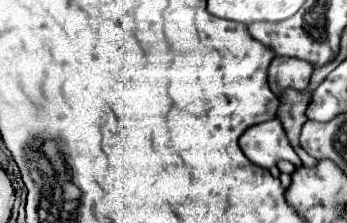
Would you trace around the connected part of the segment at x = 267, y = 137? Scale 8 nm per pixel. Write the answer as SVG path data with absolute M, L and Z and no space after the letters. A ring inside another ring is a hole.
M270 120L250 126L240 136L240 148L260 168L272 168L278 160L290 160L294 166L300 166L300 158L292 150L286 132L280 120Z

